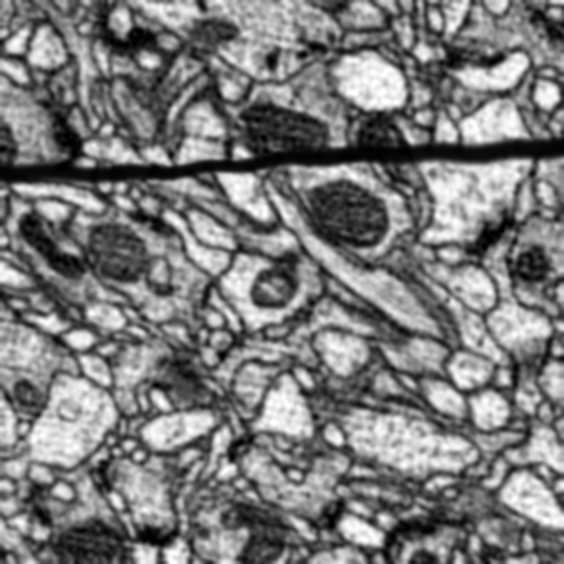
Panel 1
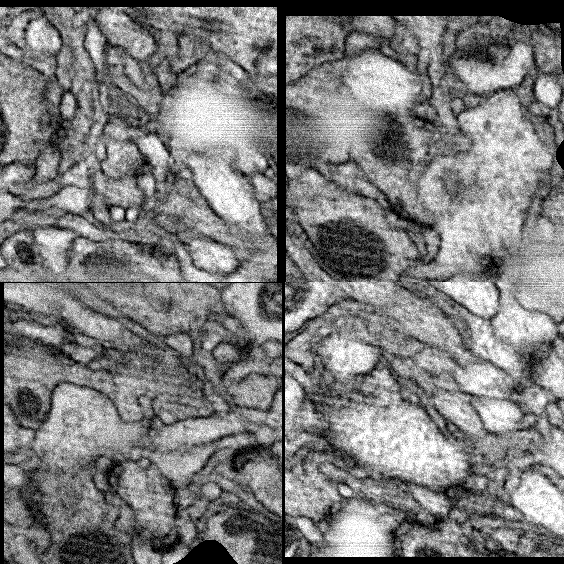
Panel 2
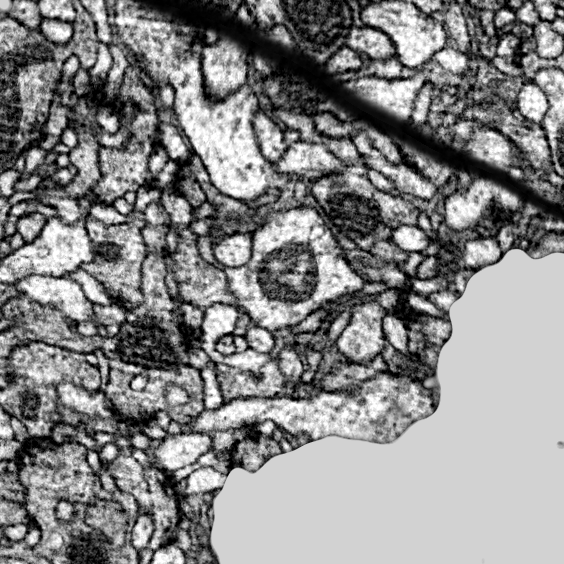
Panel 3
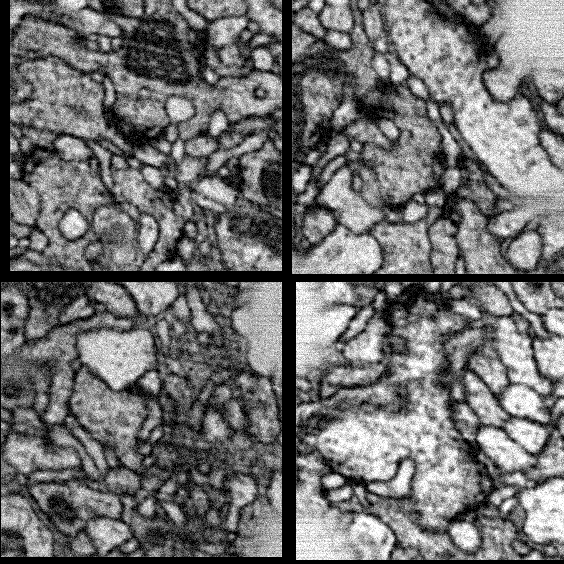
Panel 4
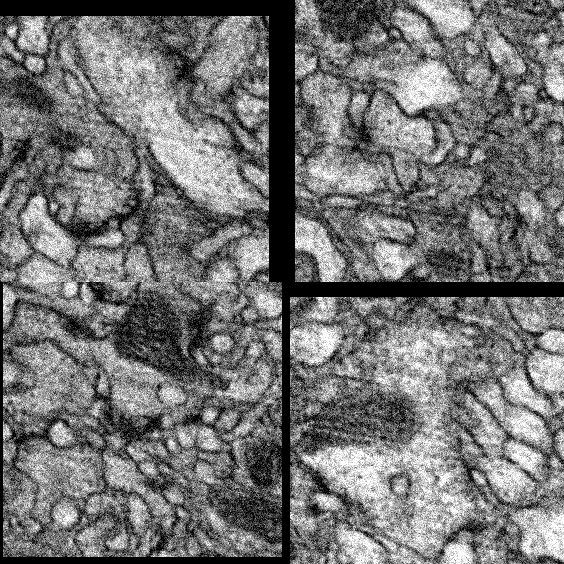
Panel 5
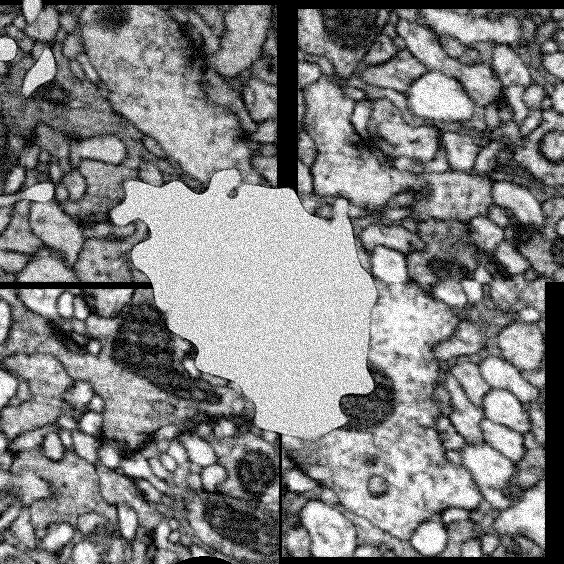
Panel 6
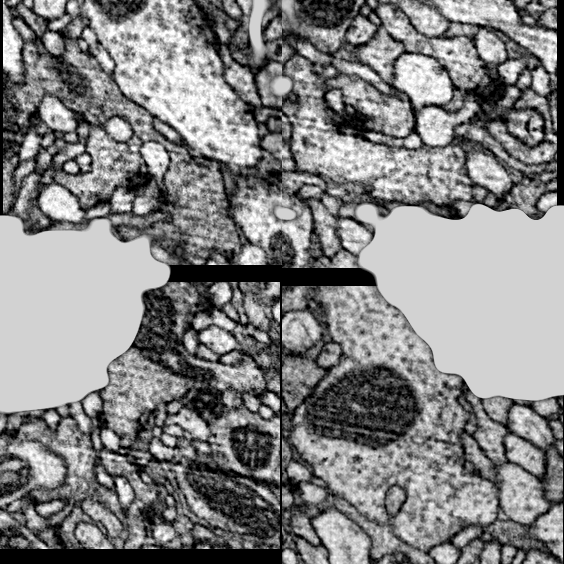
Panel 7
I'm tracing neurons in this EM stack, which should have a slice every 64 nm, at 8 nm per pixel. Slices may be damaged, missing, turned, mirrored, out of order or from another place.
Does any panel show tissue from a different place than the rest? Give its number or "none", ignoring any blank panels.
none

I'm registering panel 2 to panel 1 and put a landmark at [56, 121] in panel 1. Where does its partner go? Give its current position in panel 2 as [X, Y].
[49, 107]

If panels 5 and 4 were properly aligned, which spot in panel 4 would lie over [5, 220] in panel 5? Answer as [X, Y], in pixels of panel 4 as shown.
[310, 195]

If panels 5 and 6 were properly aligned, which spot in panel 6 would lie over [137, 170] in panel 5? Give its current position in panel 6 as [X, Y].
[144, 159]

